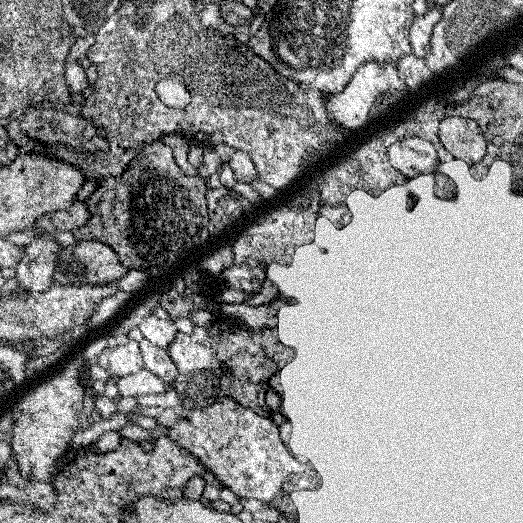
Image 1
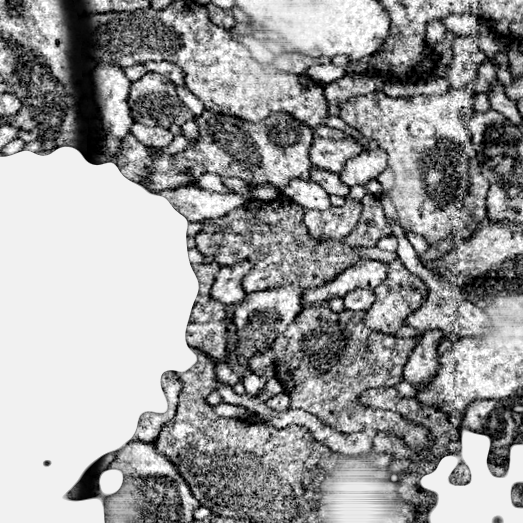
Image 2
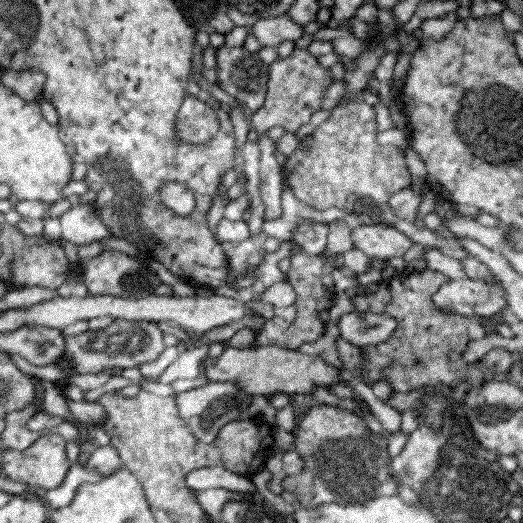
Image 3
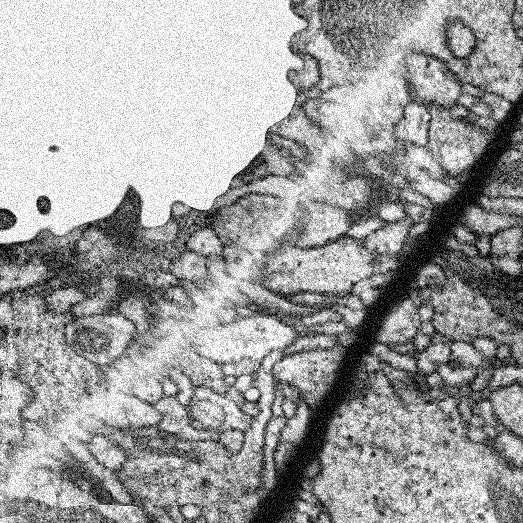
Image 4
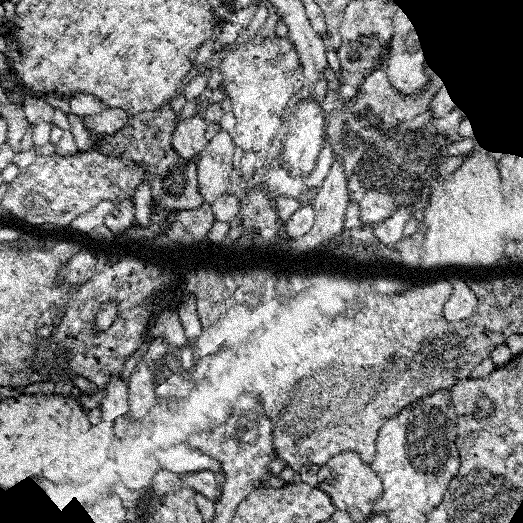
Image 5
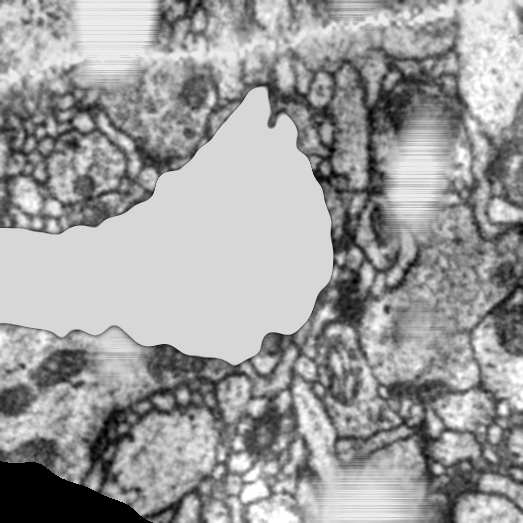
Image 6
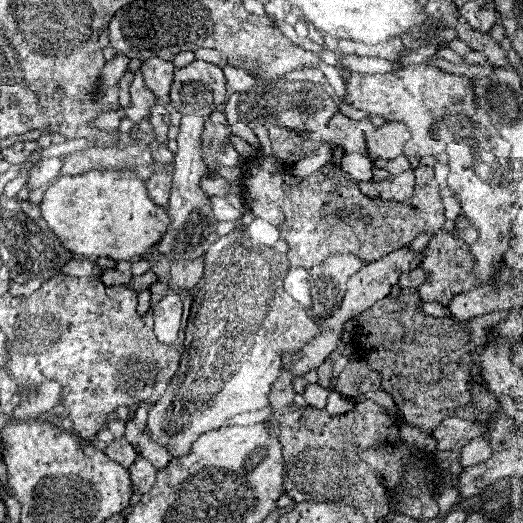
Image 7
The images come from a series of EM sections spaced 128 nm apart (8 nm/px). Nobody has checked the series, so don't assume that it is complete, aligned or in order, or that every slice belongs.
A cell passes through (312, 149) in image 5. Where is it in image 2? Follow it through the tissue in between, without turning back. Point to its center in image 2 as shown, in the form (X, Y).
(368, 274)

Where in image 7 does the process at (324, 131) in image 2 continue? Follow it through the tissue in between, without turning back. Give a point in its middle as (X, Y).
(313, 75)

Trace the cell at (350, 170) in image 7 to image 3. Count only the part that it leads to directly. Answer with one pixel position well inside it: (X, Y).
(355, 261)

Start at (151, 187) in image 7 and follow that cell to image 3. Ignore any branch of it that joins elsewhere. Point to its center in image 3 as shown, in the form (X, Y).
(80, 226)

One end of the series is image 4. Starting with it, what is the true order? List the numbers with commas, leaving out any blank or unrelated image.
4, 3, 6, 5, 1, 2, 7

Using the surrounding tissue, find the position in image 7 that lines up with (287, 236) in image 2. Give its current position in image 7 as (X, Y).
(344, 218)

